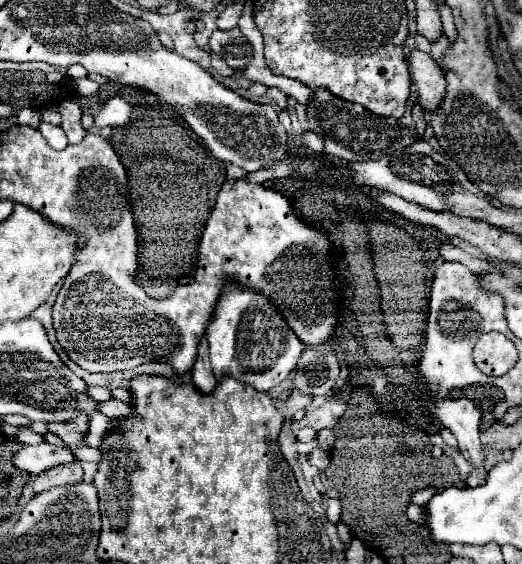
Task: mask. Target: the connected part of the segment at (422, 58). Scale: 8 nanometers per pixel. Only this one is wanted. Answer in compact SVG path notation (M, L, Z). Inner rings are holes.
M413 51L409 57L409 71L419 89L419 101L425 105L425 111L435 111L445 99L445 75L441 67L431 59L431 55Z

